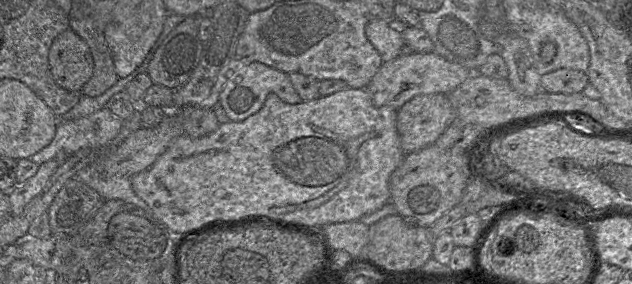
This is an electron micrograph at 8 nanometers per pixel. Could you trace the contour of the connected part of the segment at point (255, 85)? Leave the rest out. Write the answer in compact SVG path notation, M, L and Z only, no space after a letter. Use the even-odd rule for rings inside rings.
M233 59L223 68L226 76L225 87L219 95L219 105L224 109L230 121L239 122L260 110L268 94L276 94L287 104L297 104L302 100L294 89L288 73L276 70L257 61L239 61Z

